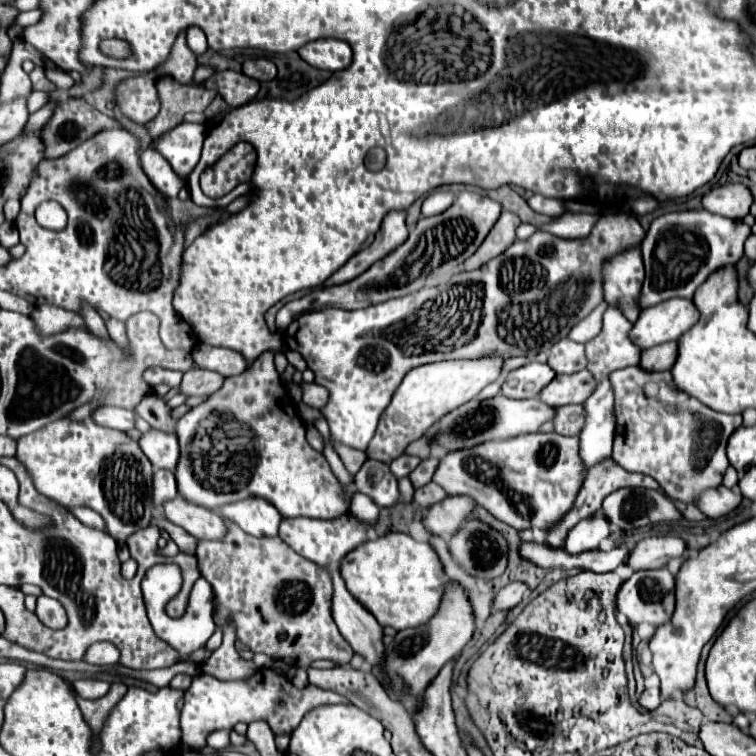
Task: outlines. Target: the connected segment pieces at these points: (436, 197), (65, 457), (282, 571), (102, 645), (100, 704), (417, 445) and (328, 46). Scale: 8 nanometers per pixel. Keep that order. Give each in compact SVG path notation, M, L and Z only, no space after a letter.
M443 190L433 192L423 200L421 214L423 216L437 216L437 214L445 212L453 204L453 200L455 200L455 196L451 192L443 192Z
M63 418L17 442L17 458L27 466L37 490L67 510L87 506L99 512L117 544L125 544L131 534L149 526L153 508L151 462L125 432L95 426L91 418L83 422Z
M225 522L225 524L229 526L229 534L223 540L217 540L217 542L199 540L199 546L197 546L201 576L213 586L217 594L217 602L219 602L219 608L215 612L217 626L225 626L227 618L231 616L237 626L237 638L251 652L261 652L275 660L285 660L285 662L297 660L297 666L301 668L309 668L313 660L331 660L337 666L349 666L353 658L353 650L339 634L331 616L333 582L331 582L329 570L327 568L321 570L319 564L297 554L279 536L255 538L245 534L239 526L233 526L233 522Z
M95 642L83 654L83 662L93 666L109 666L119 662L119 650L109 642Z
M111 684L109 692L107 692L103 698L99 698L99 700L83 700L83 698L77 698L85 722L87 722L93 730L101 730L101 726L103 726L103 722L107 720L109 712L111 712L113 706L123 698L125 692L127 692L127 686L125 686L125 684Z
M429 434L421 436L417 442L413 442L413 444L409 446L409 450L407 450L405 454L419 456L419 458L427 458L427 456L429 456L429 448L431 448L431 440L429 440L429 438L431 438Z
M323 38L301 46L299 56L315 68L337 72L337 70L345 70L351 64L353 54L347 42L335 38Z

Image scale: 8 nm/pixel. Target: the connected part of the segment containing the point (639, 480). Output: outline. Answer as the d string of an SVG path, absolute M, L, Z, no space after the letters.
M605 458L605 460L601 460L601 462L597 462L595 466L589 468L589 474L585 476L583 488L581 488L581 492L579 492L579 496L577 496L577 502L575 502L573 510L549 532L549 536L547 536L545 542L547 542L547 544L553 544L553 546L561 546L561 538L569 532L569 528L573 528L579 520L589 518L589 516L593 516L595 512L599 512L599 510L601 510L601 502L603 502L611 492L615 492L615 490L619 490L619 488L625 488L625 486L643 486L643 488L661 490L661 488L657 486L657 482L653 482L653 478L649 478L649 476L645 476L645 474L627 472L627 470L623 470L619 464L615 464L613 458Z

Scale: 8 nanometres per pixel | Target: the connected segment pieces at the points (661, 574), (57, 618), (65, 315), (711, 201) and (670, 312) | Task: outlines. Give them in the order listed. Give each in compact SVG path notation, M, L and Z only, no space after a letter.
M659 568L655 572L653 570L633 572L633 576L621 586L617 594L617 604L619 612L623 612L631 624L649 622L653 626L661 626L669 622L675 608L675 576L667 568Z
M39 596L37 598L37 610L35 610L37 618L49 626L49 628L65 628L67 626L67 614L65 608L61 606L59 600L53 600L49 596Z
M51 304L37 306L31 312L31 318L37 322L37 328L41 330L41 334L55 334L61 330L67 330L69 326L85 326L83 318L77 312L63 310Z
M729 182L703 196L703 208L727 218L745 218L753 204L751 190L745 184Z
M671 298L657 306L645 308L639 320L633 324L631 340L643 350L679 340L683 332L687 332L699 320L699 310L693 300L687 298Z

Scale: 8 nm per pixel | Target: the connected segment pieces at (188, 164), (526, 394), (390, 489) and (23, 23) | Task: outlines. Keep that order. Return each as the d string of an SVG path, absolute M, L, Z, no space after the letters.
M185 124L167 130L159 138L153 140L153 146L163 158L171 164L179 178L187 178L191 170L197 166L201 156L201 146L205 140L203 124Z
M529 362L507 374L501 392L507 398L535 398L553 378L555 372L547 364Z
M371 462L361 472L357 472L355 486L381 508L393 506L399 500L397 478L391 474L389 464L385 462Z
M35 9L21 12L15 19L16 24L21 27L26 27L37 23L41 18L41 10Z

